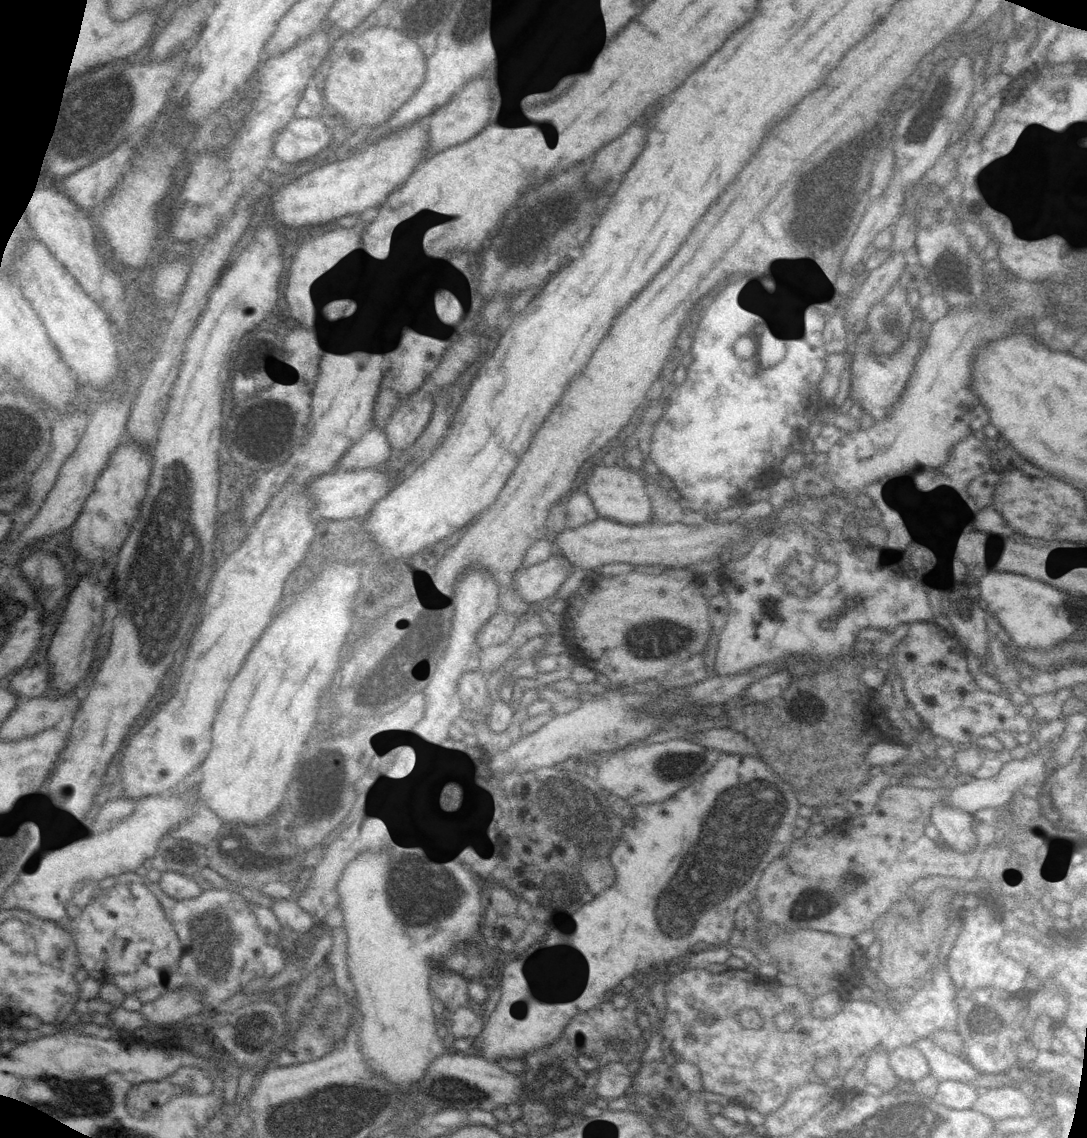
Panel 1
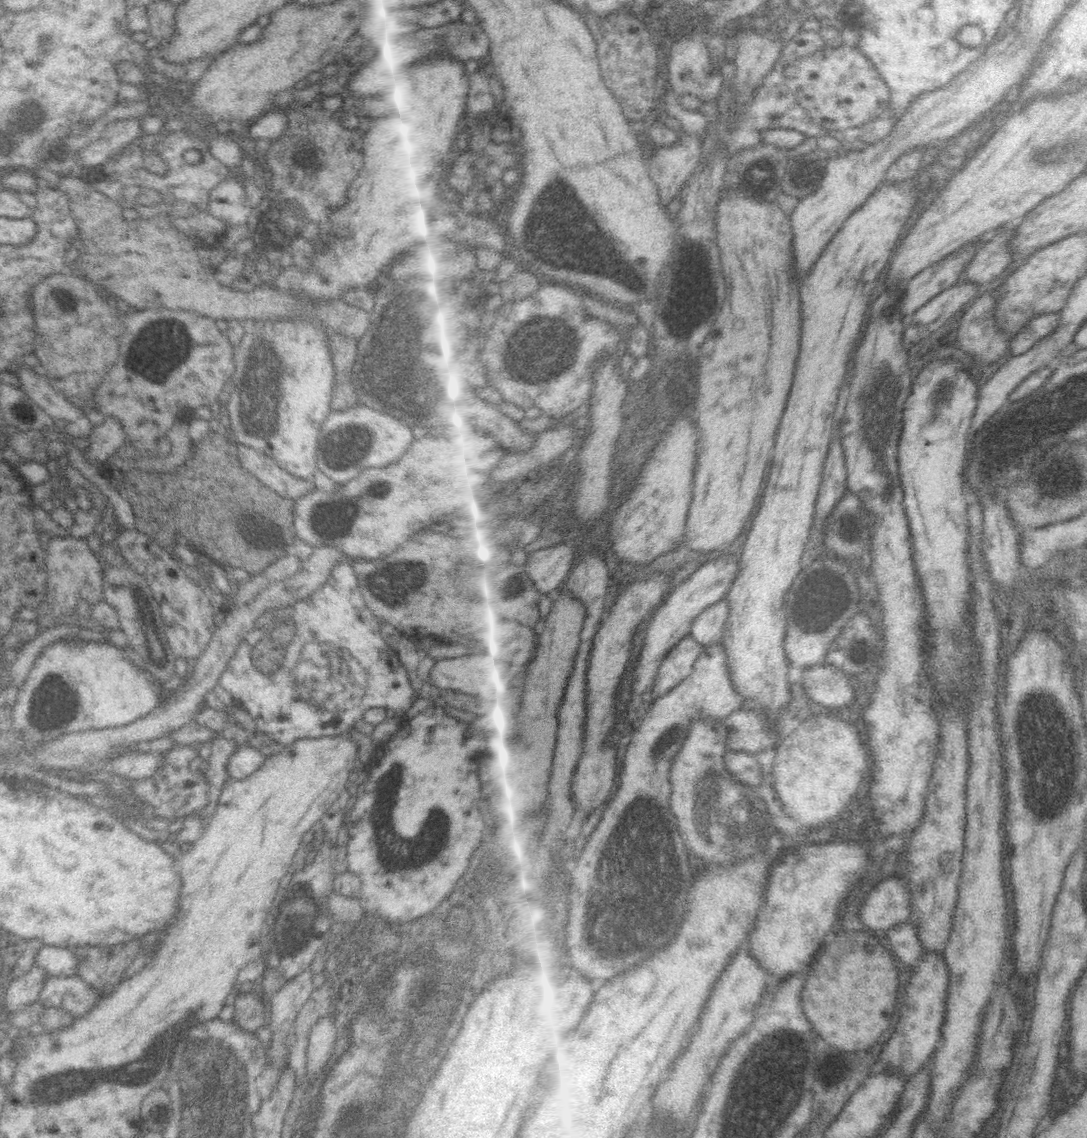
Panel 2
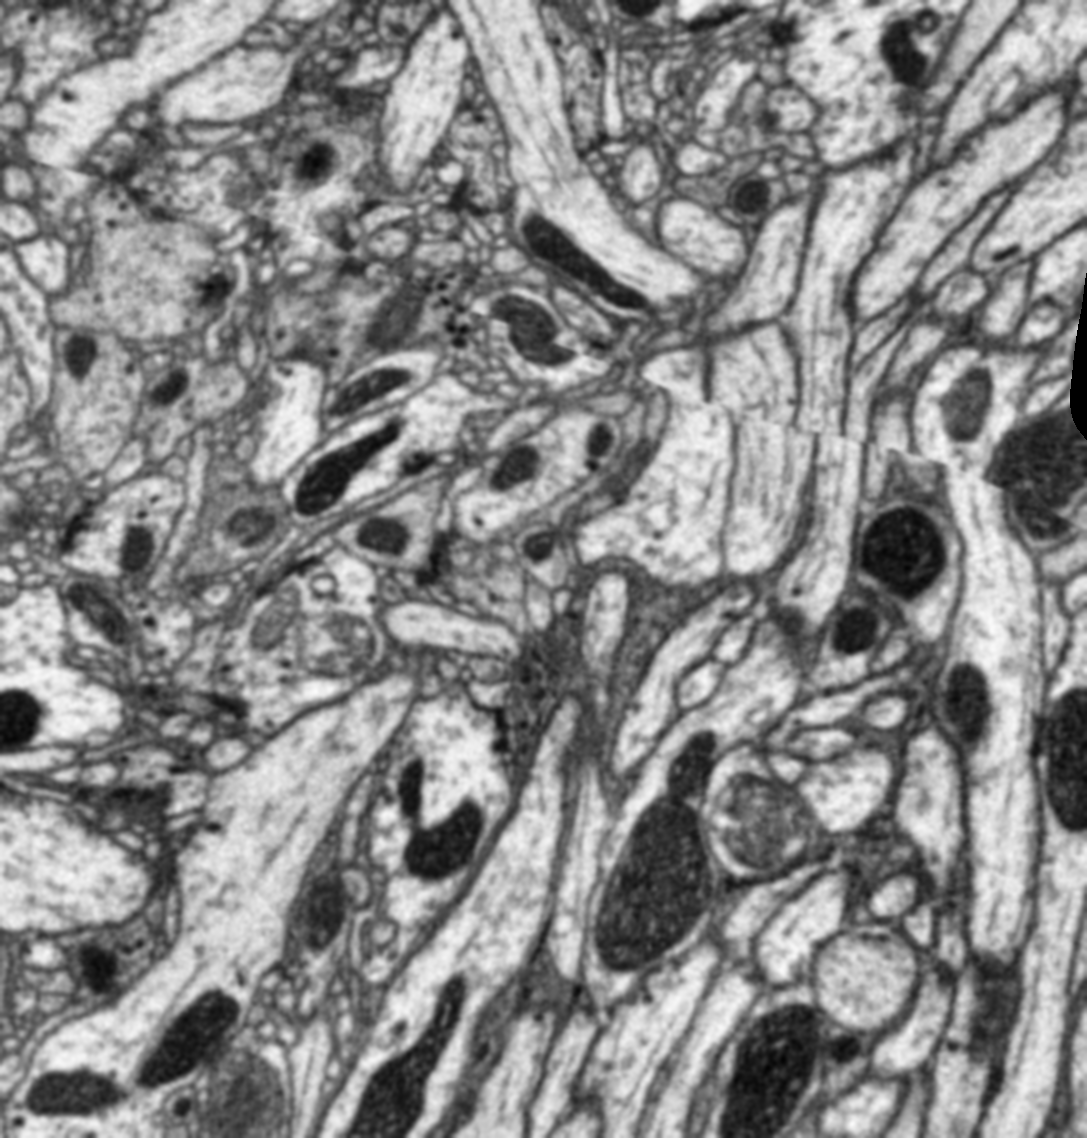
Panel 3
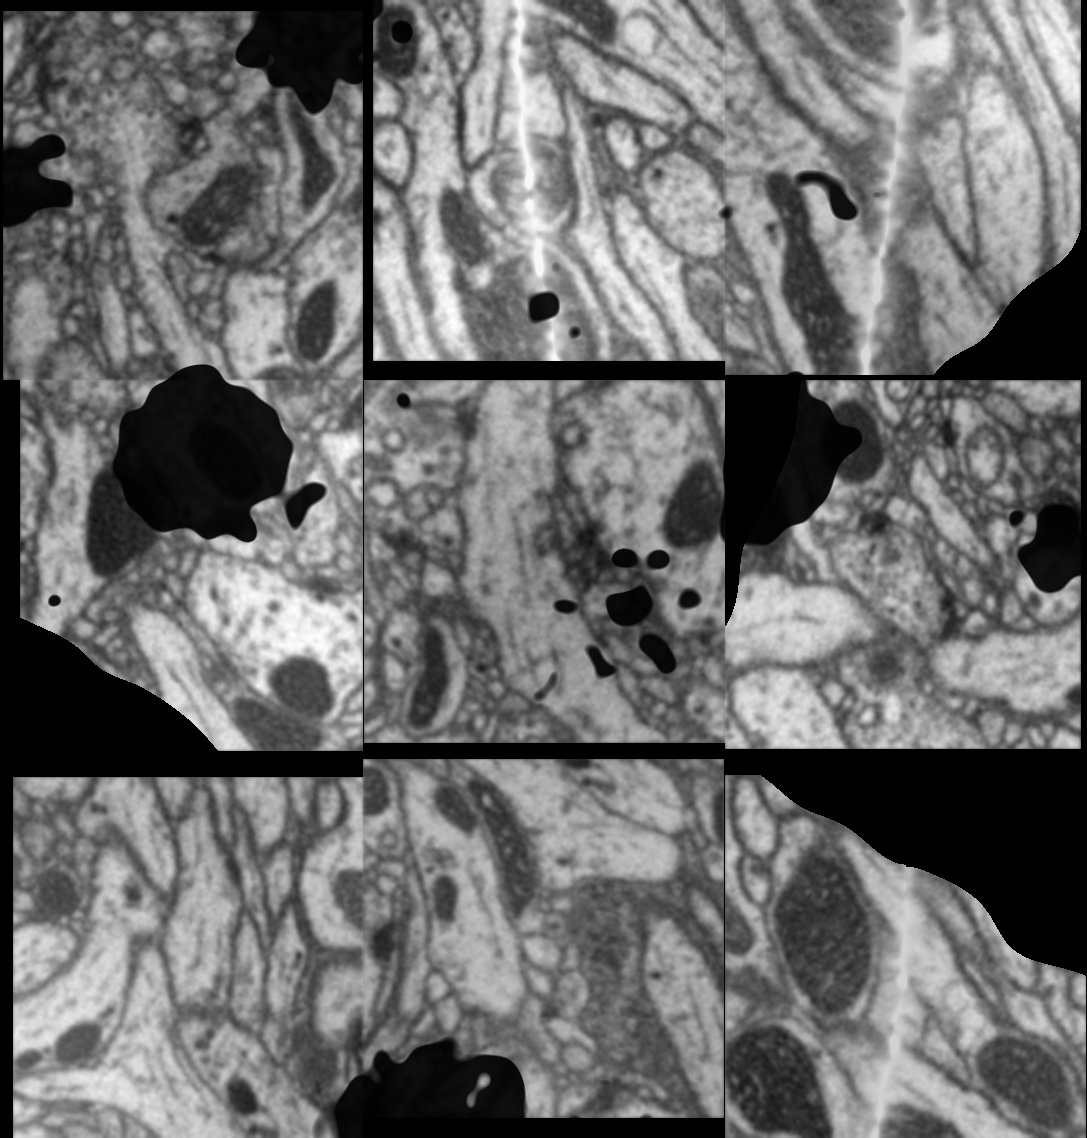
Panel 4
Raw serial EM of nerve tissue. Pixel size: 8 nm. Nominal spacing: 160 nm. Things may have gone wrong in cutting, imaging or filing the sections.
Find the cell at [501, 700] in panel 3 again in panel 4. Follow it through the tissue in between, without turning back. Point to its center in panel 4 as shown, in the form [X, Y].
[574, 1098]

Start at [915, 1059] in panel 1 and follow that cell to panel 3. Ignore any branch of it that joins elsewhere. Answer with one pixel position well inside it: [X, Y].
[17, 222]

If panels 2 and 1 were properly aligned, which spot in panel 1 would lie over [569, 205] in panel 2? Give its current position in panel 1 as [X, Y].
[407, 907]

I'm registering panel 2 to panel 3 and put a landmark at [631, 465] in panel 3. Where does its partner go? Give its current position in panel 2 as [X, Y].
[606, 480]

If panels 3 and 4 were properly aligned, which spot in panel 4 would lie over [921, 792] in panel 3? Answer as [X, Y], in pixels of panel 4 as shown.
[573, 54]

